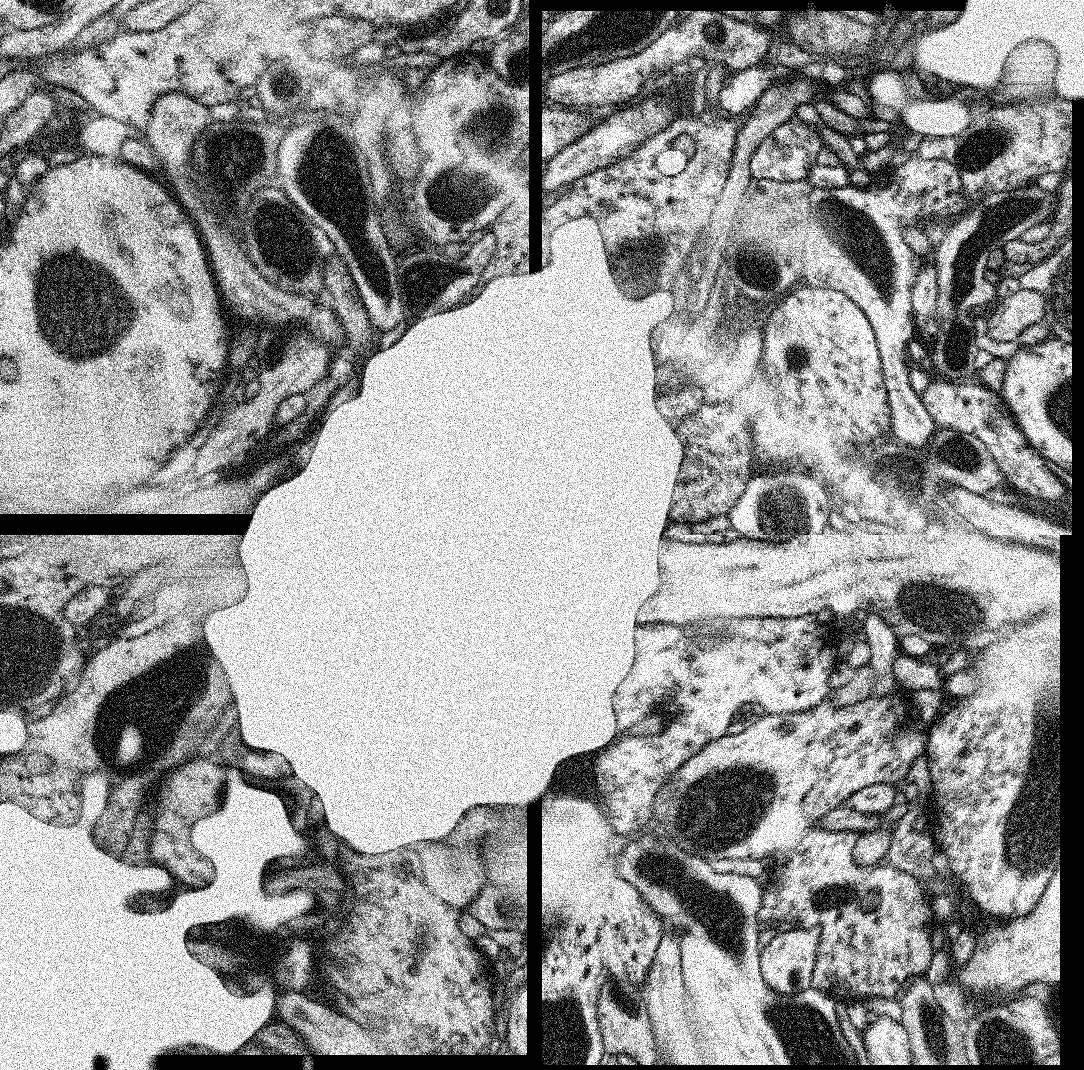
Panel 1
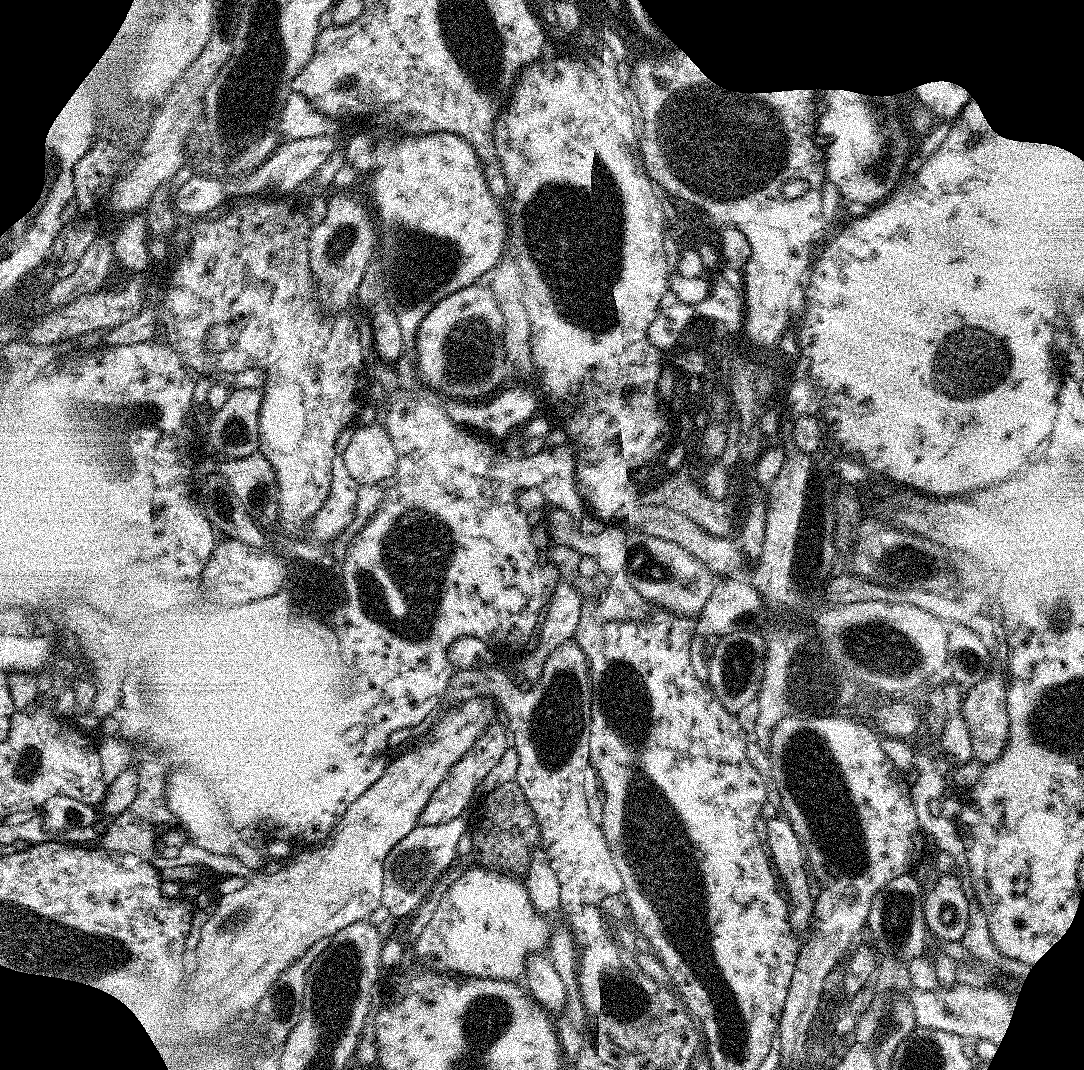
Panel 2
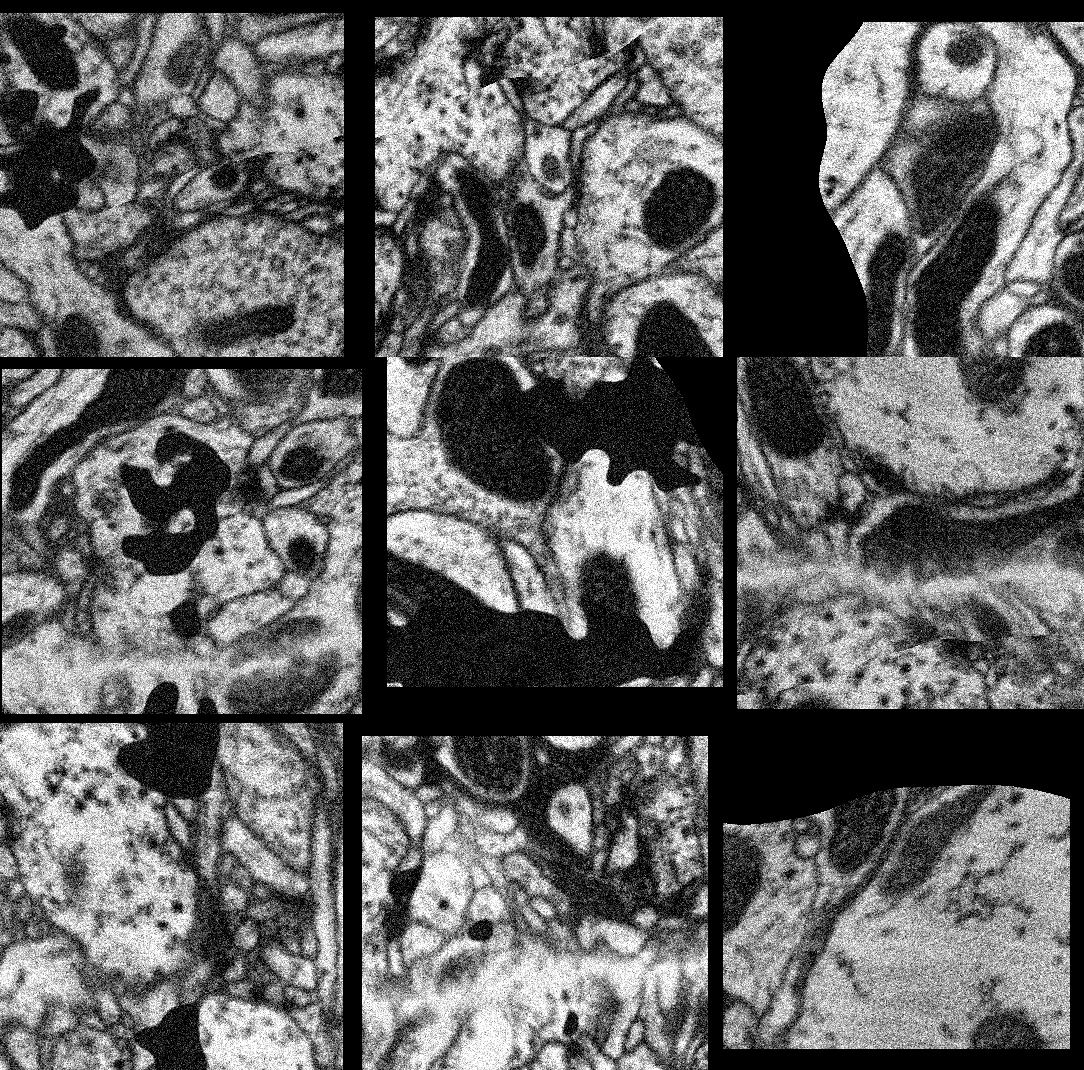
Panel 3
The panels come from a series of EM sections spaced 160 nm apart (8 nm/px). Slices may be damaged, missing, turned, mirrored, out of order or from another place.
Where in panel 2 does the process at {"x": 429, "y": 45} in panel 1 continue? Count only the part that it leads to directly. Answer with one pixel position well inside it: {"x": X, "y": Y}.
{"x": 946, "y": 911}

